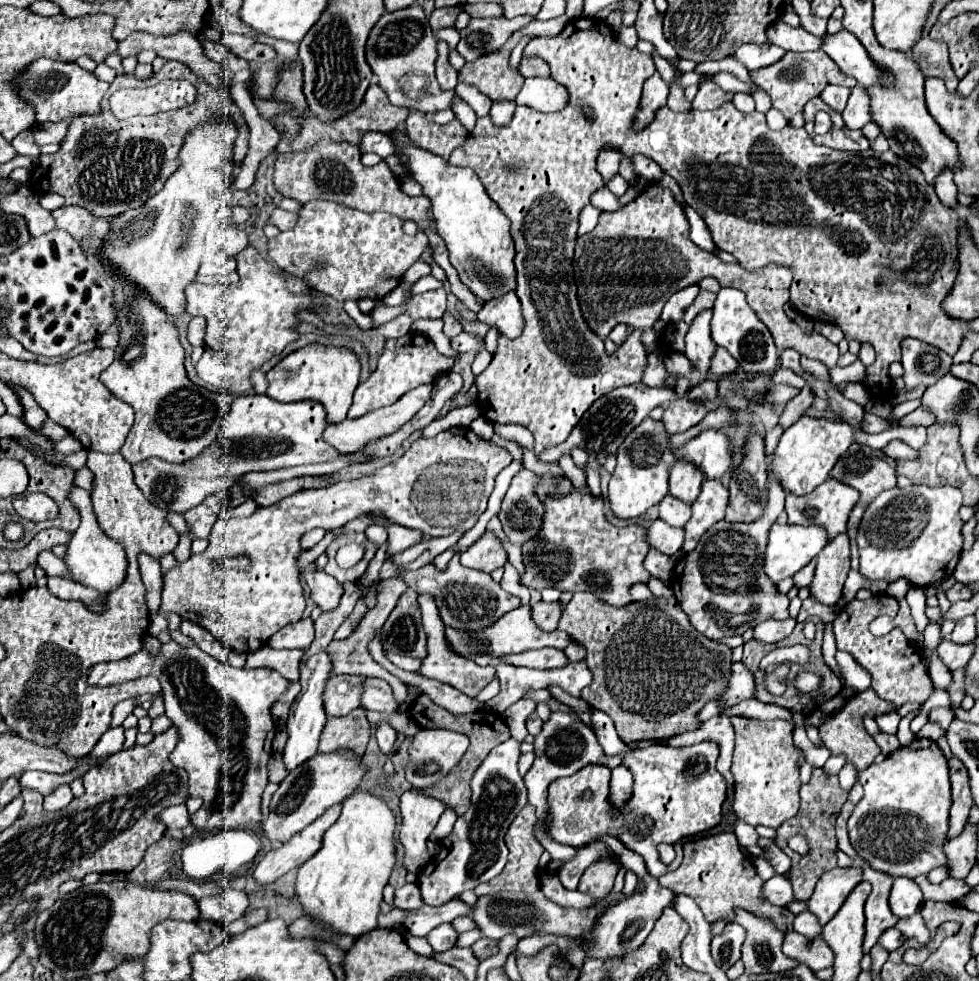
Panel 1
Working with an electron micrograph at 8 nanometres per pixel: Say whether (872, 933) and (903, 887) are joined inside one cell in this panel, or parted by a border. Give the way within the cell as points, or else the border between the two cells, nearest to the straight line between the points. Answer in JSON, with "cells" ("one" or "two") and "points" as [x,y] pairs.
{"cells":"two","points":[[896,878],[891,889],[889,901],[893,913],[898,918]]}

